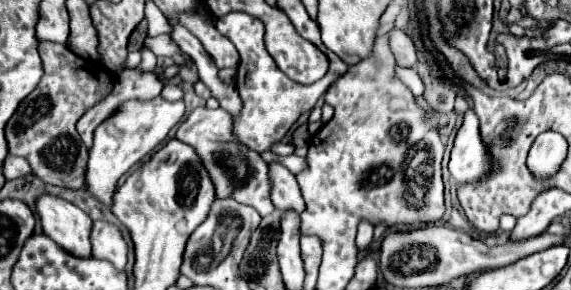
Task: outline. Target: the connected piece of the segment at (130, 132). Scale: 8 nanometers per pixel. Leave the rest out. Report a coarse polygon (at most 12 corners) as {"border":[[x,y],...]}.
{"border":[[163,96],[123,102],[95,130],[87,190],[113,202],[117,180],[185,114]]}

